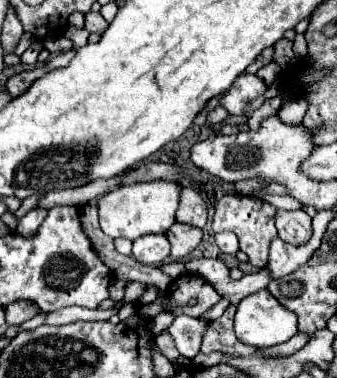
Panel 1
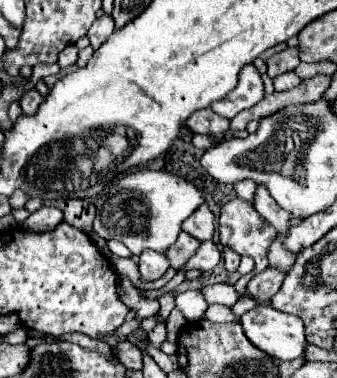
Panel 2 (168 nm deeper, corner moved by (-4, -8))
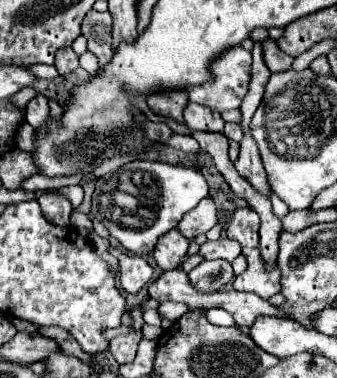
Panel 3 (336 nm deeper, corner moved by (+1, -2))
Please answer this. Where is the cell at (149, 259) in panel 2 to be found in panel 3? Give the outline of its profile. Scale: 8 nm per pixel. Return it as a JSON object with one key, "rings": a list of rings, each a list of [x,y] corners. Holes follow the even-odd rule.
{"rings":[[[121,254],[117,276],[119,276],[119,288],[123,288],[127,294],[137,294],[151,282],[153,268],[141,256]]]}

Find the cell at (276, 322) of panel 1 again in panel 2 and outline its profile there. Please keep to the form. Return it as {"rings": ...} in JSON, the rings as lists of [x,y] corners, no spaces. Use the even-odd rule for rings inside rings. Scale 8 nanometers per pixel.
{"rings":[[[256,306],[240,318],[240,324],[246,338],[262,352],[280,360],[304,356],[306,338],[298,316],[278,312],[272,306]]]}

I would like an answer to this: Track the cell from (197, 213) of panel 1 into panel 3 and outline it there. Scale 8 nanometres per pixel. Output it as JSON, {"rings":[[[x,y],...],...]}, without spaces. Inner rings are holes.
{"rings":[[[203,198],[191,212],[189,212],[189,220],[183,218],[177,226],[177,230],[193,240],[199,234],[205,234],[207,230],[211,230],[217,224],[217,208],[215,202],[211,198]]]}

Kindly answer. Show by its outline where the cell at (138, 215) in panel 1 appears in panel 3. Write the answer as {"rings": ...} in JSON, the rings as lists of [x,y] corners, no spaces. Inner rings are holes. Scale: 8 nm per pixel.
{"rings":[[[135,160],[97,180],[91,216],[103,222],[109,234],[131,254],[149,254],[157,238],[177,228],[183,214],[193,210],[207,194],[209,186],[203,174],[193,168]]]}

